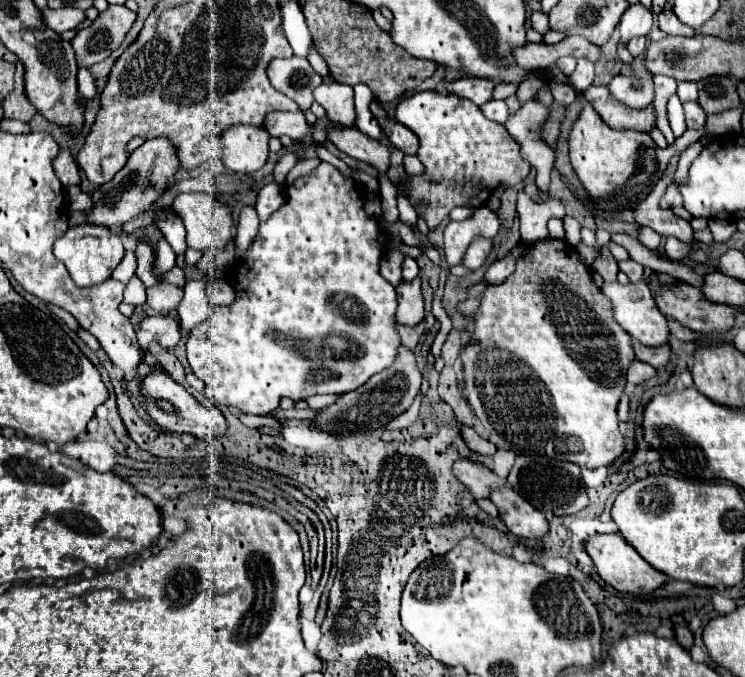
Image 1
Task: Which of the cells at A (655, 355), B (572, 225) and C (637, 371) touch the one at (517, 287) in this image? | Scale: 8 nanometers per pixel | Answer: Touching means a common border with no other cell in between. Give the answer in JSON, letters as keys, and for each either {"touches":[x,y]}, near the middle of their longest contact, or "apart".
{"A":{"touches":[632,348]},"B":{"touches":[569,243]},"C":{"touches":[627,369]}}

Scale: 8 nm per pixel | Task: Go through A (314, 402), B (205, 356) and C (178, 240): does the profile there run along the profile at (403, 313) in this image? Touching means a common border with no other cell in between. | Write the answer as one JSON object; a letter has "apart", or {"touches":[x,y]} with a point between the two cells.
{"A":"apart","B":{"touches":[397,305]},"C":"apart"}

